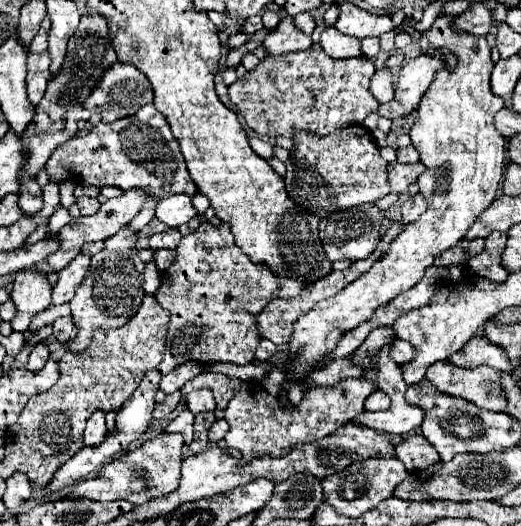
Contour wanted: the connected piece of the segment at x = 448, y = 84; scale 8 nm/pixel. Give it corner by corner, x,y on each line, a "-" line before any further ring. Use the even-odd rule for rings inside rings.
437,17
433,27
421,35
419,47
423,53
441,59
443,55
437,47
447,47
459,59
459,65
453,71
443,69
437,73
429,91
421,97
417,119
411,127
411,141
427,167
421,179
417,179
419,191
427,201
427,211
393,239
385,255
381,255
367,273
297,319
289,339
289,359
295,355
297,359
285,369
289,383
299,383
303,387
307,377
319,369
319,363
337,347
347,331
367,321
377,307
409,291
413,283
419,283
435,257
445,249
455,247
473,221
495,199
505,165
505,137
495,129
493,117
505,105
489,87
493,61
487,41
483,37
453,31
453,17

